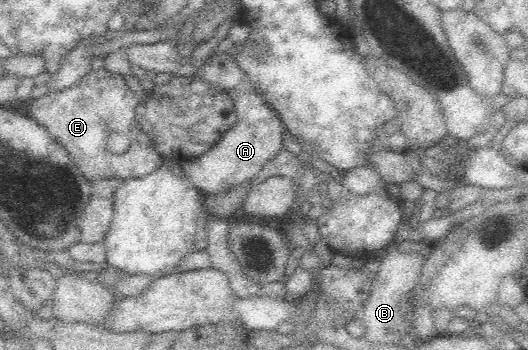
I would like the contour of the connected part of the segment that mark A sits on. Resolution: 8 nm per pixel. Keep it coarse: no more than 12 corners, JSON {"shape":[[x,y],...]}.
{"shape":[[234,50],[191,76],[225,90],[236,124],[179,162],[203,195],[251,181],[288,136]]}

